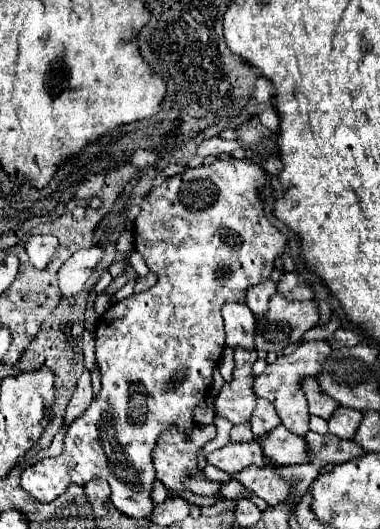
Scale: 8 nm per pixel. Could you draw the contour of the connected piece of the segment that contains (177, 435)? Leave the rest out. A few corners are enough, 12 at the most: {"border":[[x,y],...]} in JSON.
{"border":[[213,423],[163,431],[153,451],[157,479],[169,491],[219,497],[195,455],[217,433]]}

